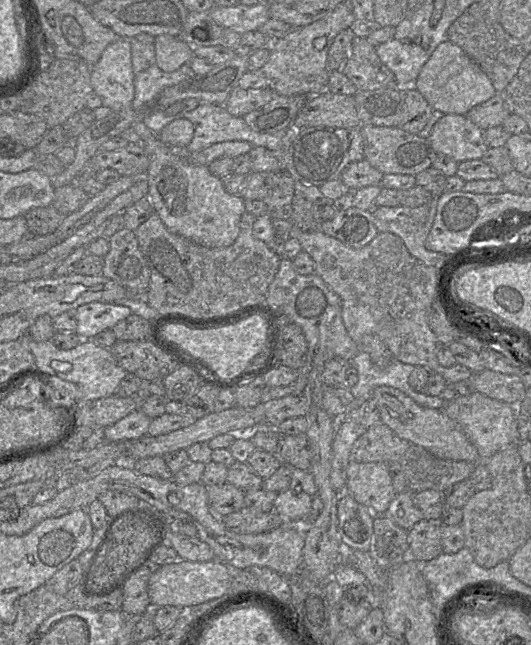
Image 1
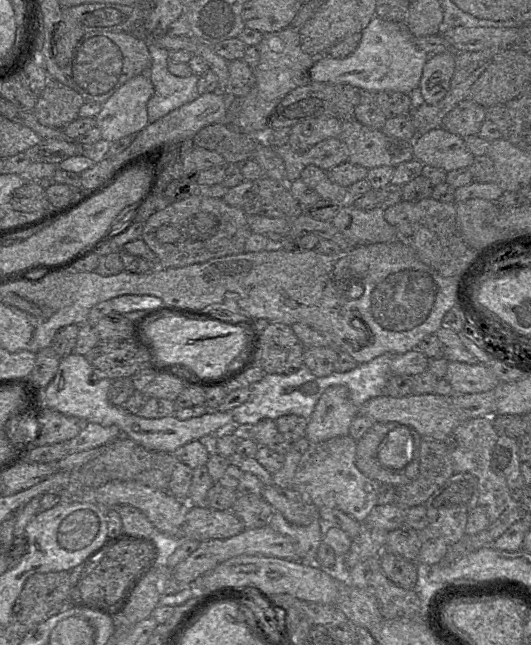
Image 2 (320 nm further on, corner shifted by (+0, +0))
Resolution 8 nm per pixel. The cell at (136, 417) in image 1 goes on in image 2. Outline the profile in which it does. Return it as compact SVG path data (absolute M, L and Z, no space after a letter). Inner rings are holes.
M87 423L83 430L68 442L68 454L90 450L122 437L121 430L115 425Z

